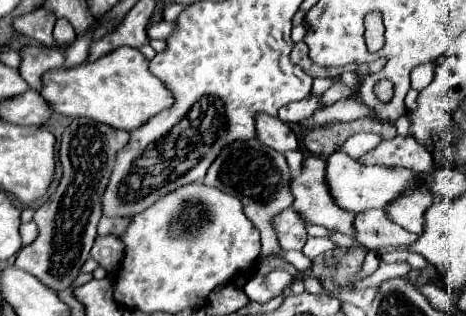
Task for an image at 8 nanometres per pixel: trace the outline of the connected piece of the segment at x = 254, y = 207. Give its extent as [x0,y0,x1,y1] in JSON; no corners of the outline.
[203,139,293,259]

